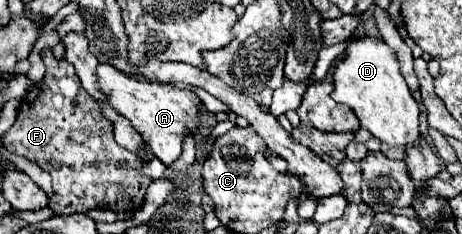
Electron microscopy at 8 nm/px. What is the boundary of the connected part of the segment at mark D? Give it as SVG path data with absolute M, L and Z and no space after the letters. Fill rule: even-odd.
M372 36L354 38L346 48L346 58L334 70L334 100L352 108L360 126L366 128L374 138L388 146L408 148L420 146L420 120L418 104L410 94L406 80L398 70L394 52Z

